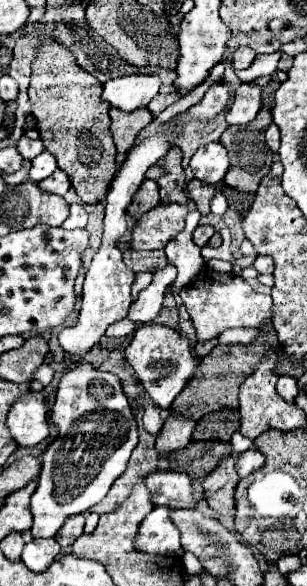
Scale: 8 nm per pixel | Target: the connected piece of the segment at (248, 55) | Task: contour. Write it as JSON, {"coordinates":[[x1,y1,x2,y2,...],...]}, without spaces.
{"coordinates":[[238,47,236,53,234,53,234,59,232,59,232,67,238,71,238,69,246,69,252,65,252,61,256,59,256,51,252,51,250,47]]}

